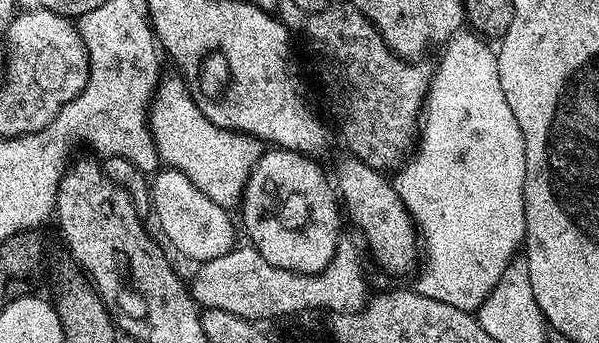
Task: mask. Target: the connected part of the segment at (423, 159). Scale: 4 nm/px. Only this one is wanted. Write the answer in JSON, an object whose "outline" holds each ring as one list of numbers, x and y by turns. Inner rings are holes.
{"outline":[[459,32,446,43,444,47,446,55,443,56,438,71,433,71,430,79,430,90,426,93,424,117,420,122,420,137,416,142,416,153,407,157,392,178,394,191,398,193,402,203,406,205,406,211,414,219,417,229,420,231,421,241,424,243,426,274,422,274,418,278,418,283,416,283,418,293,428,296,432,300,440,300,444,304,452,304,452,308,460,308,471,312,479,310,484,304,484,300,488,300,492,288,496,288,500,276,504,276,504,268,508,268,508,264,519,253,520,247,526,241,526,217,524,216,526,153,524,152,524,136,520,132,520,124,516,124,516,116,512,116,512,108,508,108,504,88,500,88,497,53,493,49,489,50,485,45,489,46,479,35,473,32]]}

